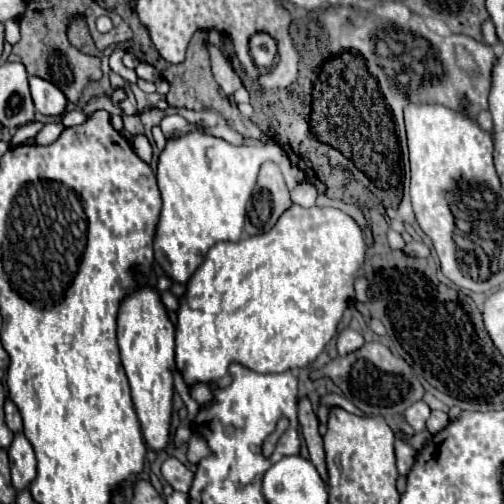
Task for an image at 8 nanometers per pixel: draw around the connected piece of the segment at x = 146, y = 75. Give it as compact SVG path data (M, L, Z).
M139 63L139 65L137 65L137 69L135 69L135 73L137 73L137 77L139 77L139 79L151 81L151 83L159 79L159 71L157 71L153 65L149 65L149 63Z

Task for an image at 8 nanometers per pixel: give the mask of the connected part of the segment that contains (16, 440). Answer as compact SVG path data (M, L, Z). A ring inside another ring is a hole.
M17 433L13 437L13 443L9 447L9 461L13 487L17 491L27 489L27 485L35 479L35 453L29 439L23 433Z

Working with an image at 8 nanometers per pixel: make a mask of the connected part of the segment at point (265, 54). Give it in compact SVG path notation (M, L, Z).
M266 33L254 34L249 42L250 54L259 69L270 69L277 54L276 42Z

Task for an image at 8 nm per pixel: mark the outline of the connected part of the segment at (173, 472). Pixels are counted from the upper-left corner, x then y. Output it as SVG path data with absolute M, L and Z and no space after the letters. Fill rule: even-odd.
M169 457L169 459L163 463L161 473L163 473L163 477L169 481L169 485L171 485L175 491L187 493L187 491L191 489L193 473L191 473L181 461L177 461L175 457Z

